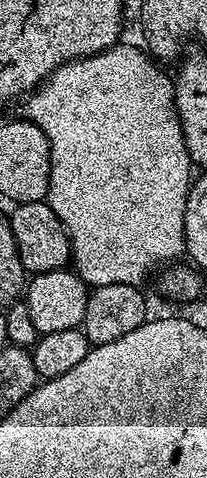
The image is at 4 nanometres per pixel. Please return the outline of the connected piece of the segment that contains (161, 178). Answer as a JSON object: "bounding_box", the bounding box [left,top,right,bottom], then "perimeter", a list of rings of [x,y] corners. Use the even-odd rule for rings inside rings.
{"bounding_box":[23,42,191,289],"perimeter":[[[118,42],[106,52],[85,56],[82,60],[73,60],[69,64],[59,66],[49,75],[49,79],[40,88],[33,89],[31,95],[24,101],[26,102],[25,112],[23,112],[24,119],[30,120],[35,126],[39,126],[39,130],[43,130],[43,134],[47,134],[51,154],[51,178],[49,179],[47,203],[51,206],[51,210],[55,210],[59,222],[63,222],[65,232],[69,236],[69,245],[73,248],[72,267],[90,289],[112,284],[144,285],[143,282],[148,278],[149,272],[155,271],[160,264],[163,264],[162,266],[172,265],[182,259],[180,256],[186,255],[185,211],[191,183],[191,175],[189,176],[191,161],[173,97],[174,81],[170,77],[168,80],[157,69],[160,67],[154,63],[148,51],[141,49],[140,52],[135,45],[125,43]]]}

